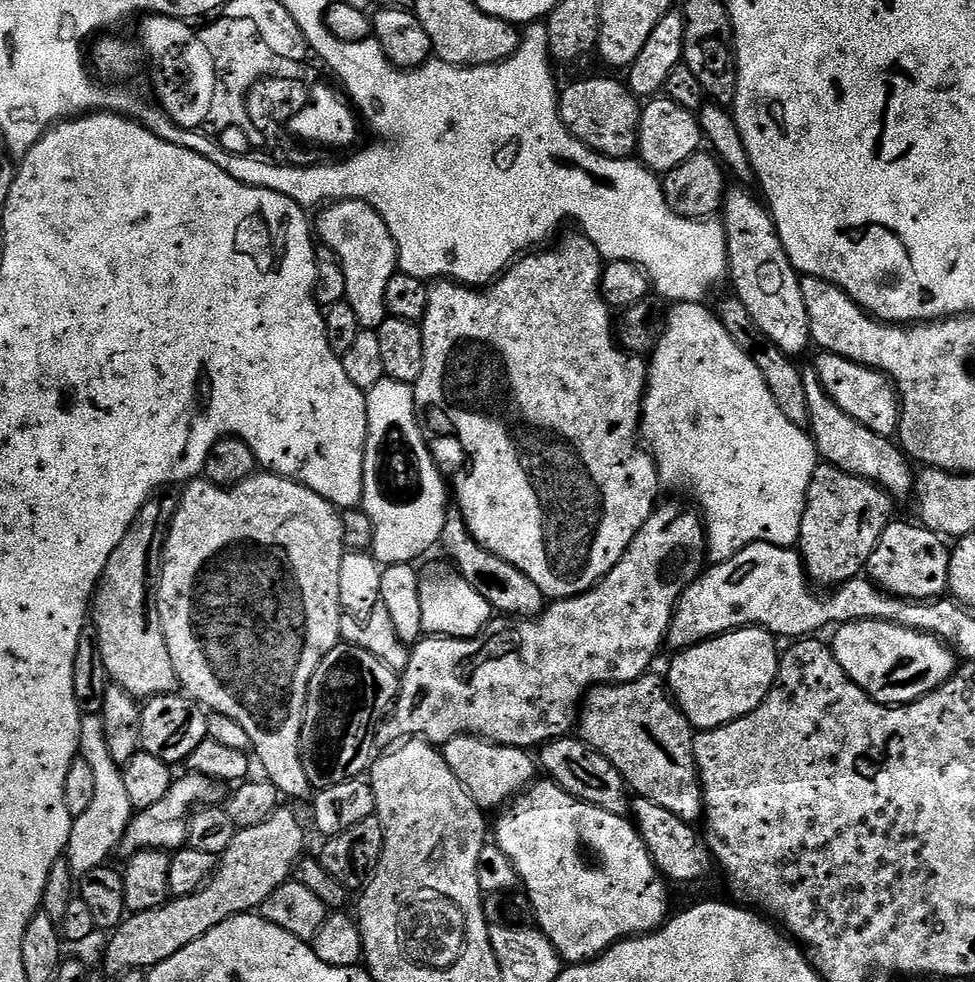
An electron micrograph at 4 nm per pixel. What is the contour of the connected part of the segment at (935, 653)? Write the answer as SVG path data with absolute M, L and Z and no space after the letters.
M855 620L841 624L835 629L836 637L830 640L832 653L842 666L842 670L858 685L870 699L880 704L899 706L912 704L918 698L930 694L942 686L958 667L957 657L951 648L935 636L916 632L913 628L903 628L900 624L891 624L885 620Z

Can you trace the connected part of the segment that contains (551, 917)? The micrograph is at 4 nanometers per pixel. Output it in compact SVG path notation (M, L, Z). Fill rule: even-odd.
M547 778L529 784L503 812L504 816L496 820L494 843L510 858L519 883L528 891L528 904L536 915L535 927L552 943L561 961L587 964L619 940L654 932L669 919L669 885L656 869L631 819L583 804Z

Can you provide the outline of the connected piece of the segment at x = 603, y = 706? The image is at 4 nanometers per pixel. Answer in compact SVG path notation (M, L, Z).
M645 674L625 684L601 684L599 688L591 688L578 709L578 736L611 762L614 770L618 770L625 784L639 799L654 802L662 806L662 810L670 810L670 814L695 825L704 814L704 796L700 792L692 749L694 729L691 722L680 713L665 681L652 675Z

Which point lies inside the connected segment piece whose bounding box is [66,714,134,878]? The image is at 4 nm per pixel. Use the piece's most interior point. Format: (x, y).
(95, 834)

